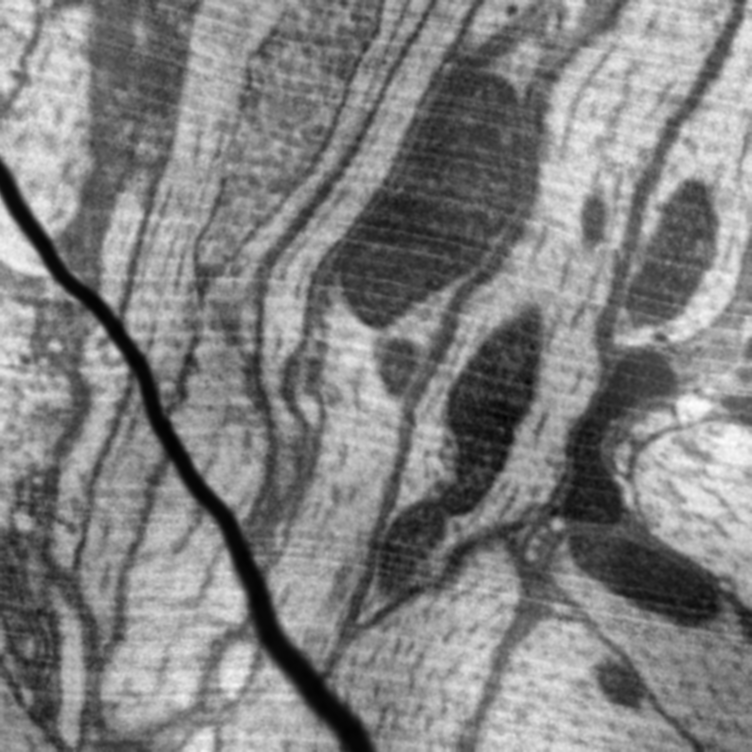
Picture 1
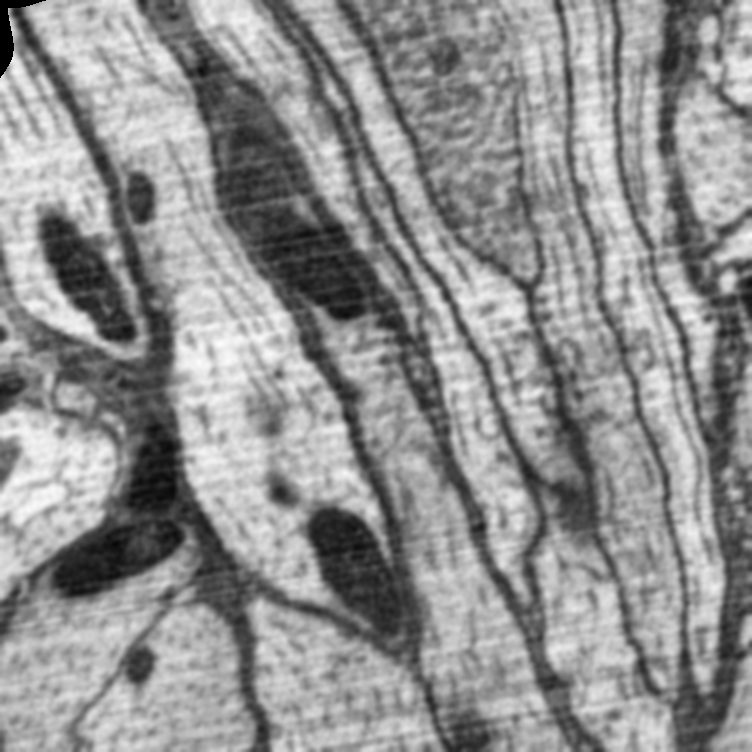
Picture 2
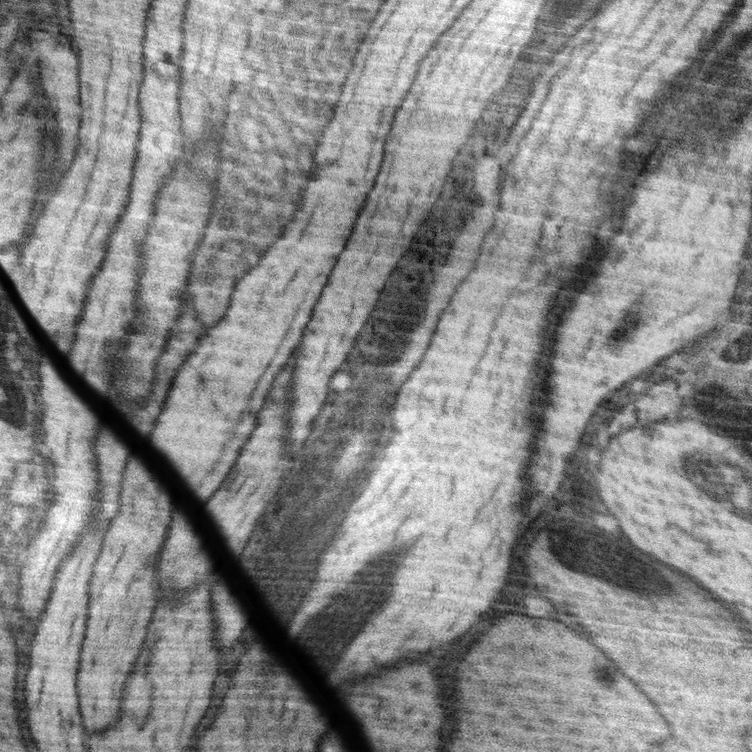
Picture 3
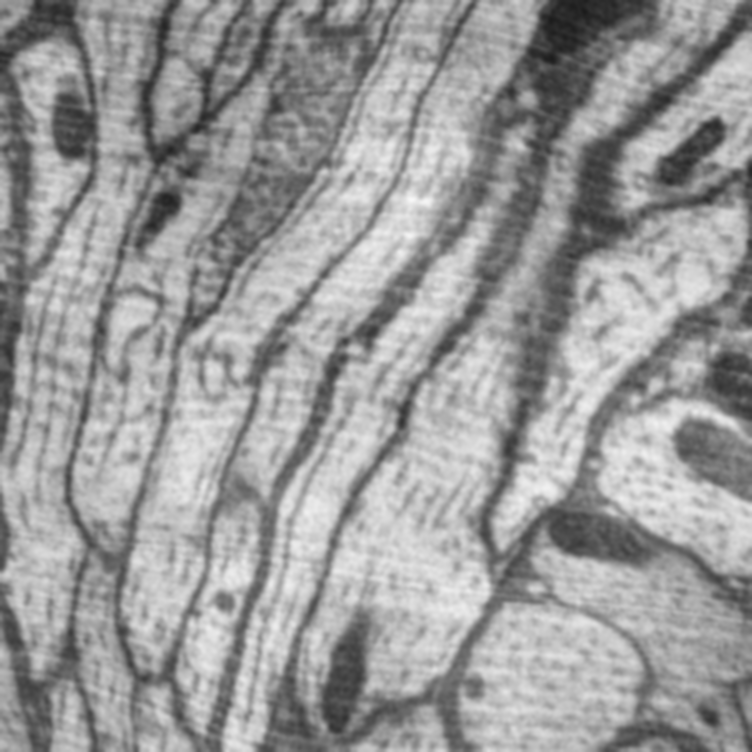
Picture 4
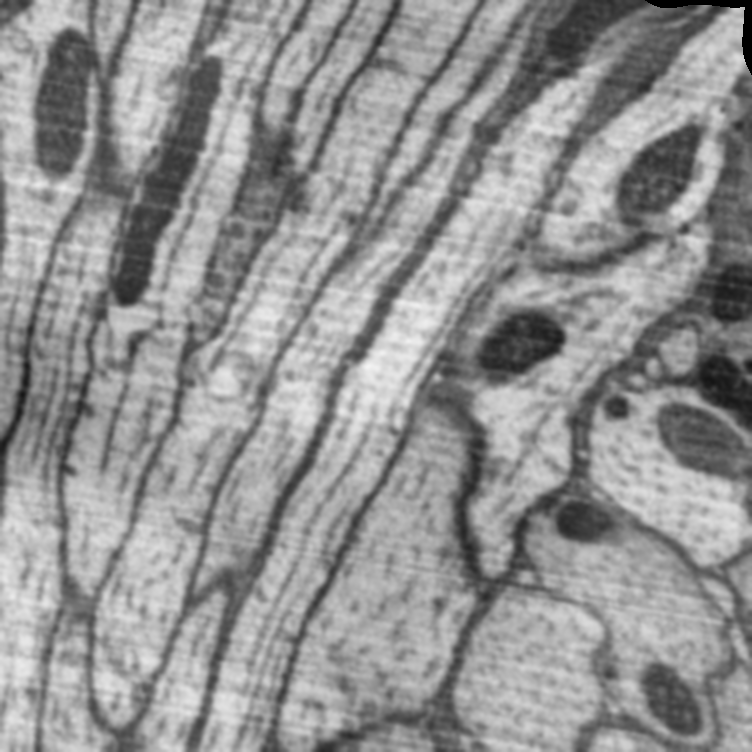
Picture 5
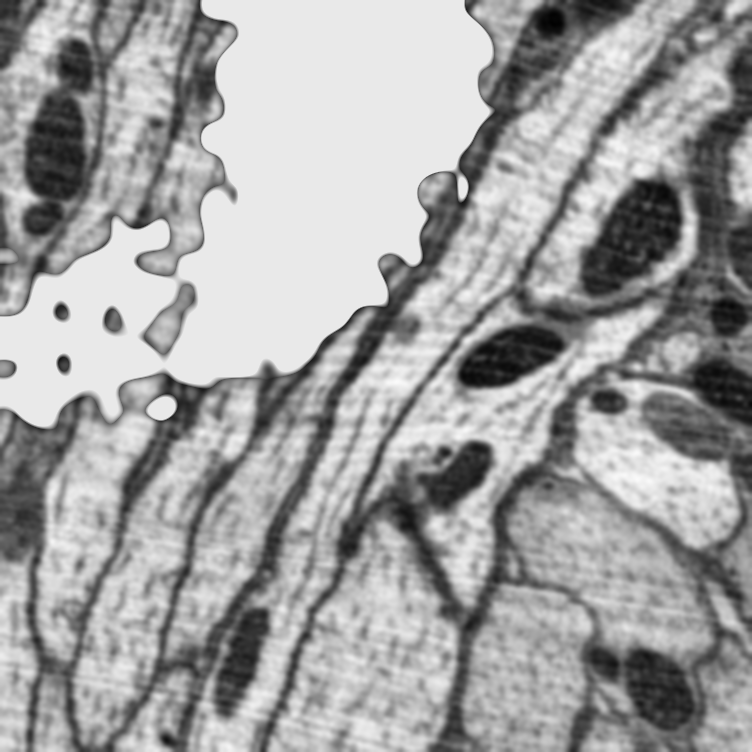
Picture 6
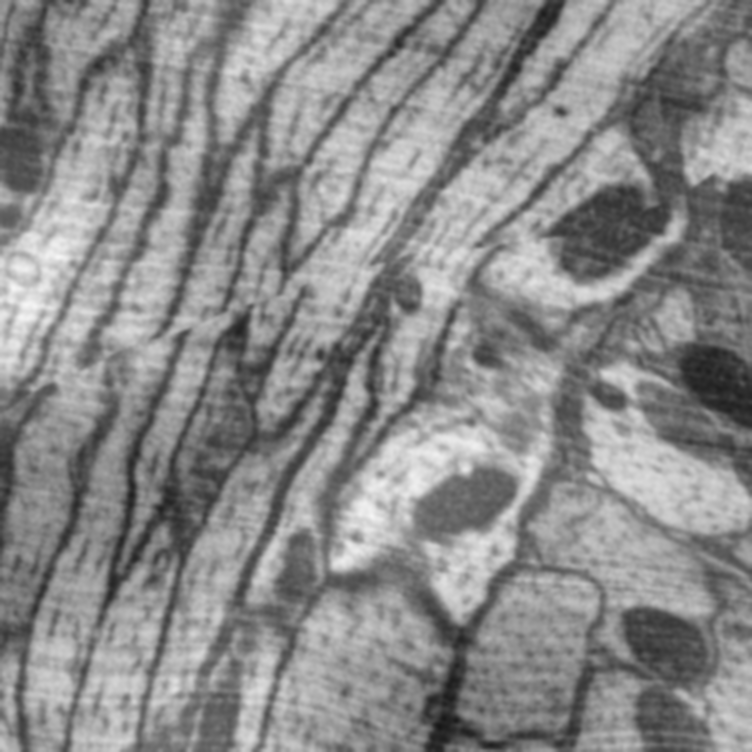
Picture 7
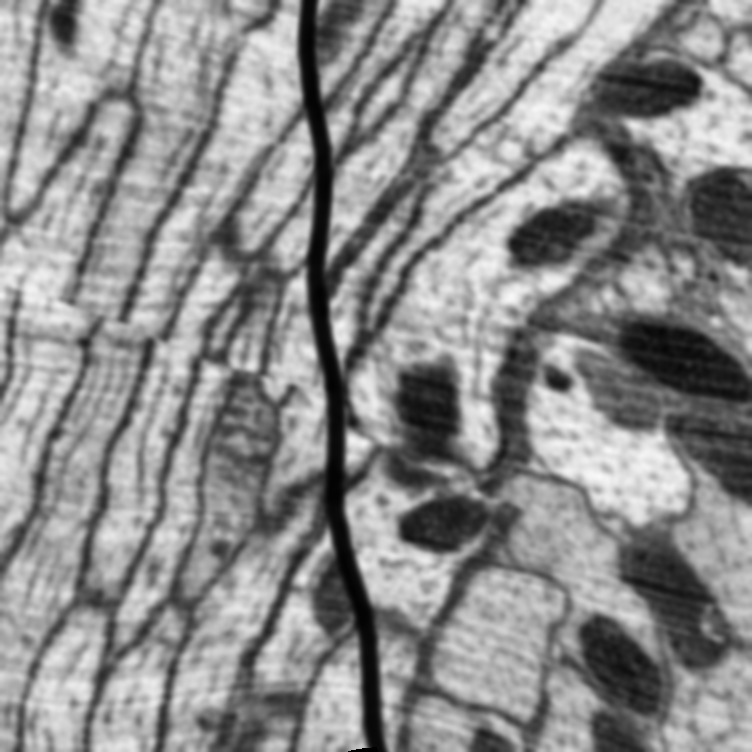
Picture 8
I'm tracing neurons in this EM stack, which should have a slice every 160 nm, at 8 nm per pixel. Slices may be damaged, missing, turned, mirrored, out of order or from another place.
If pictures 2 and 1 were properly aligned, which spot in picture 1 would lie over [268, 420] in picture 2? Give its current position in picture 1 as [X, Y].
[477, 421]

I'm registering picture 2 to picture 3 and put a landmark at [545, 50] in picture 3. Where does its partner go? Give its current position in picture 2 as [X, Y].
[195, 62]

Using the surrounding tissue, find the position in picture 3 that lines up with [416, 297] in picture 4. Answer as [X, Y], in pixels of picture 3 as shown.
[391, 322]

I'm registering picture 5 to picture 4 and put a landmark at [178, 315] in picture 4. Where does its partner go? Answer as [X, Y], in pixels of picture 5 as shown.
[182, 323]

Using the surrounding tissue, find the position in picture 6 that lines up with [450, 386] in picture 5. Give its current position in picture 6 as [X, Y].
[443, 388]

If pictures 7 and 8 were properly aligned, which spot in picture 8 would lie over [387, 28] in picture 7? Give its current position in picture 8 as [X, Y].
[364, 27]

